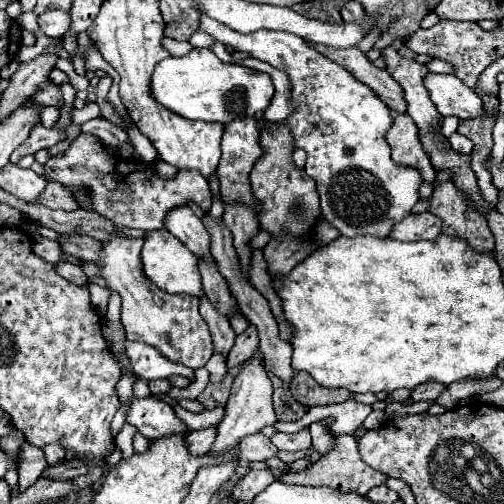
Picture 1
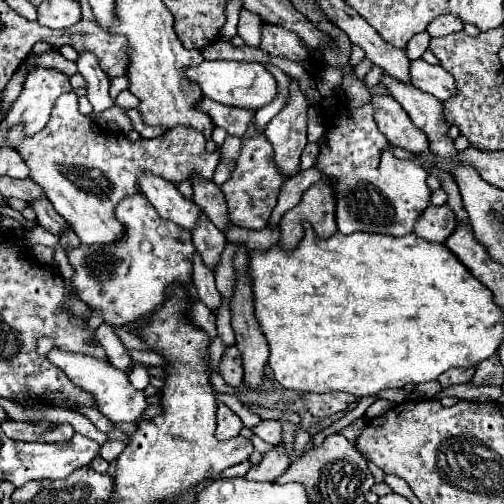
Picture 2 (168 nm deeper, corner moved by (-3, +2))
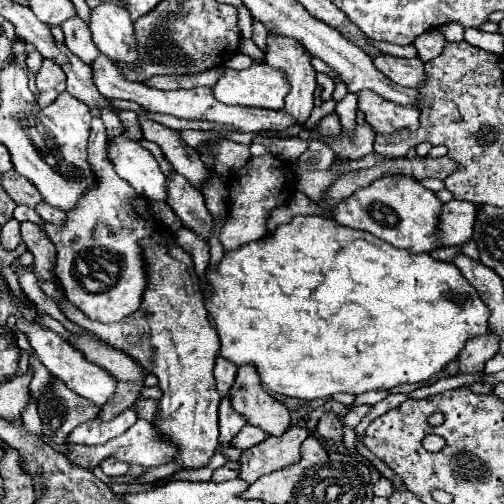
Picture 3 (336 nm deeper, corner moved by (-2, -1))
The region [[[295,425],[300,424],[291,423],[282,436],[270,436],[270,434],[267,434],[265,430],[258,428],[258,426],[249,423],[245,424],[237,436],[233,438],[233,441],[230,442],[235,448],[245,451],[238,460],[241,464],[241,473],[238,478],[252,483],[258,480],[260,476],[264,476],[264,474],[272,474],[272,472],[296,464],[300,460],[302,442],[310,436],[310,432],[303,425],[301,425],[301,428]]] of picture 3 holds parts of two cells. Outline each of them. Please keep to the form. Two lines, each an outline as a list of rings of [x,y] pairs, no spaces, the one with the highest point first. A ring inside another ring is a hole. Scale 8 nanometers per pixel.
[[[247,423],[241,428],[230,444],[244,451],[248,448],[254,448],[257,444],[261,444],[261,441],[265,440],[269,435],[265,430],[258,428],[258,426]]]
[[[291,423],[282,436],[270,436],[257,444],[254,448],[244,450],[238,462],[241,464],[241,473],[238,478],[247,482],[255,482],[264,474],[272,474],[277,470],[285,469],[300,460],[302,442],[310,436],[305,426]]]

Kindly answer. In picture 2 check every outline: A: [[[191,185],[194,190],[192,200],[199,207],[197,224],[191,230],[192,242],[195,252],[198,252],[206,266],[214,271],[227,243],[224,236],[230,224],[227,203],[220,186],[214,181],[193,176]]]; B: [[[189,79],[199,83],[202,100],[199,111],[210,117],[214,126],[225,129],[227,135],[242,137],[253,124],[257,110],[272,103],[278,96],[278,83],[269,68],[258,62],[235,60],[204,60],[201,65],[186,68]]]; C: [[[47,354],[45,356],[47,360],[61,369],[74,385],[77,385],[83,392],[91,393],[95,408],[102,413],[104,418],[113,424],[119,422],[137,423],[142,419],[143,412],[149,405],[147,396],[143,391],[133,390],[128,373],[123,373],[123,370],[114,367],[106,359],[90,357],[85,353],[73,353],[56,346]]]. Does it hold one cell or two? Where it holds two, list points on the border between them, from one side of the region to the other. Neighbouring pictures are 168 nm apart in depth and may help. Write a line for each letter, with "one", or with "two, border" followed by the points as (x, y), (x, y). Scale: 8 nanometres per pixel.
A: two, border (199, 210), (201, 209), (223, 232)
B: two, border (203, 96), (208, 96), (221, 104), (256, 110)
C: one

